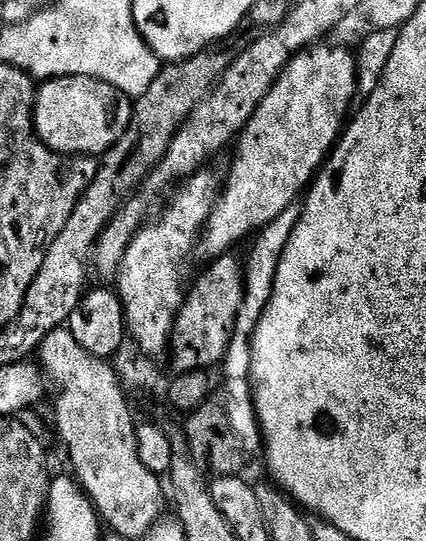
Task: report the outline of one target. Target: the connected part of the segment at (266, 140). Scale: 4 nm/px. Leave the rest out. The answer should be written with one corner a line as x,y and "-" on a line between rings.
313,45
303,50
284,66
284,72
235,140
236,156
232,159
232,168
228,171
228,179
226,175
223,180
220,198
212,206
208,224
204,226
204,234
198,244
198,255
204,261
229,254
239,239
246,238
248,234
251,236
267,223
274,222
291,203
297,202
296,194
300,190
303,192
315,180
324,160
331,155
353,110
352,102
358,99
356,55
348,52
351,50
344,45
324,46

